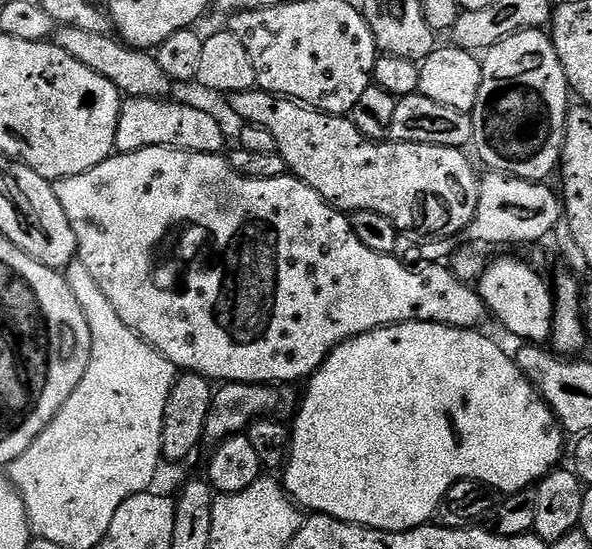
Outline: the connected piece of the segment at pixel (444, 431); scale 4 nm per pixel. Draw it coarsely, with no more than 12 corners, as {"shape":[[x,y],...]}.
{"shape":[[398,322],[311,375],[283,489],[371,530],[504,495],[565,431],[475,328]]}

